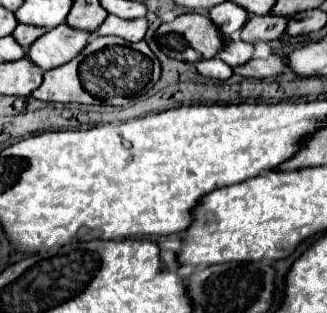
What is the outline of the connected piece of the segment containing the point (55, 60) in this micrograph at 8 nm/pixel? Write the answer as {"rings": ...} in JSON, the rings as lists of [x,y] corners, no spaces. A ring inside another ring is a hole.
{"rings":[[[57,25],[29,45],[27,57],[43,71],[55,69],[71,61],[75,55],[79,55],[87,43],[87,37],[89,37],[87,31],[71,29],[67,25]]]}

